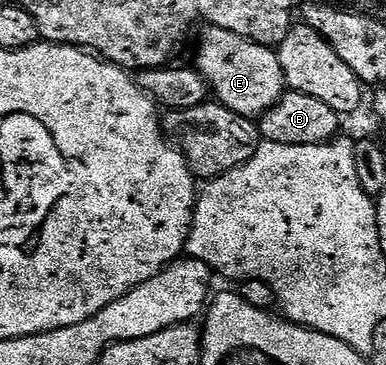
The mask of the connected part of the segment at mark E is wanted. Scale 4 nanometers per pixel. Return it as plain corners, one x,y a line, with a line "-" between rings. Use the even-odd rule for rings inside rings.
203,27
202,37
198,40
198,61
196,67
207,84
212,89
212,96
217,103
223,104
228,110
232,110
241,116
260,118
281,98
287,91
284,70
280,70
280,58
277,51
265,48
248,38
240,38
240,34
232,34
228,30
219,28

